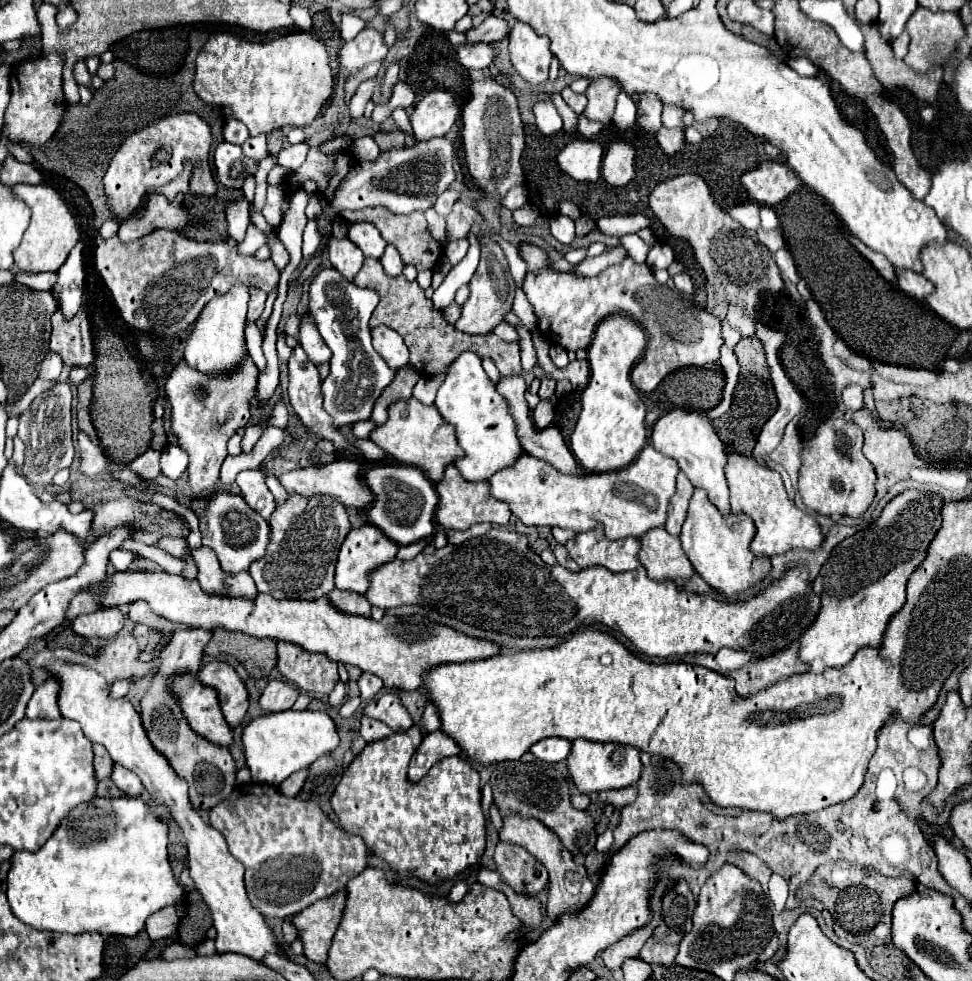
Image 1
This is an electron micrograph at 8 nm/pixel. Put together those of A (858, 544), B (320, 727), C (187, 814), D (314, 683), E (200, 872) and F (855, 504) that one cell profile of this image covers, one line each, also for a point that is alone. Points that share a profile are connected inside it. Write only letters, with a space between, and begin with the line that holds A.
A
B
C E
D
F

